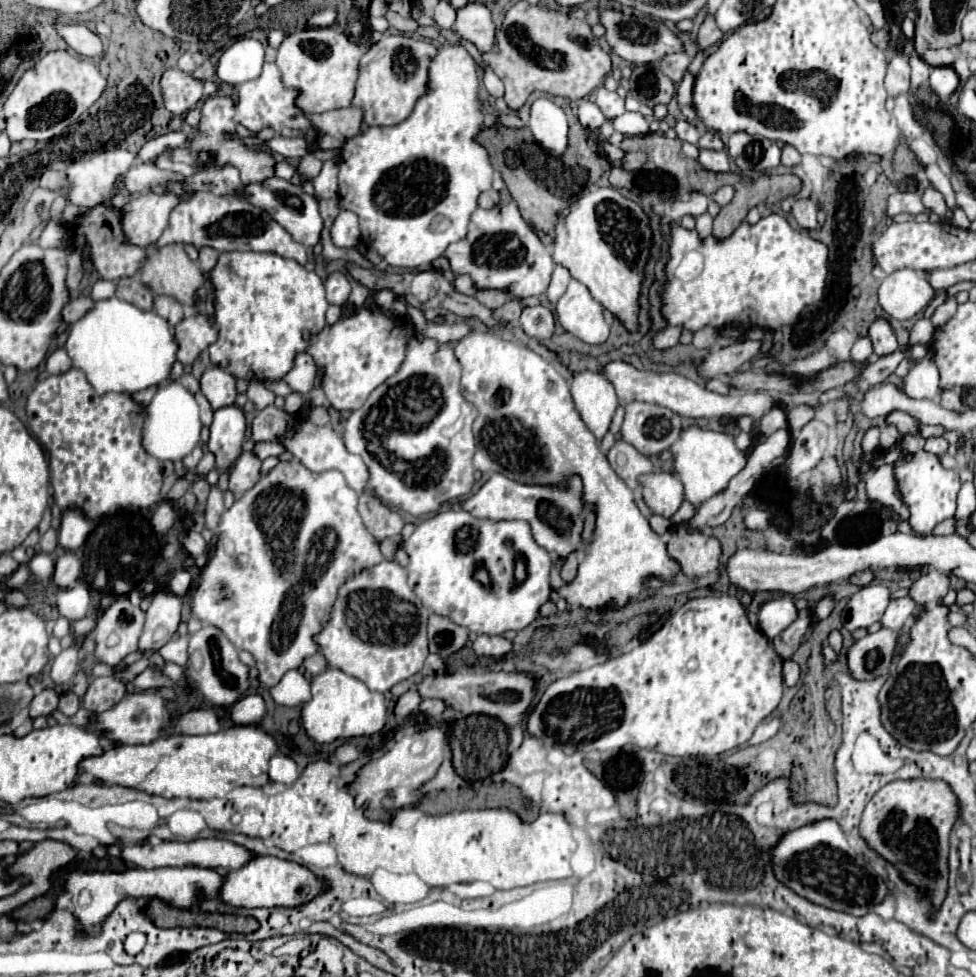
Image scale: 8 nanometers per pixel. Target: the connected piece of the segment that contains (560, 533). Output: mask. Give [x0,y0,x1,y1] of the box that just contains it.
[461,474,583,558]

